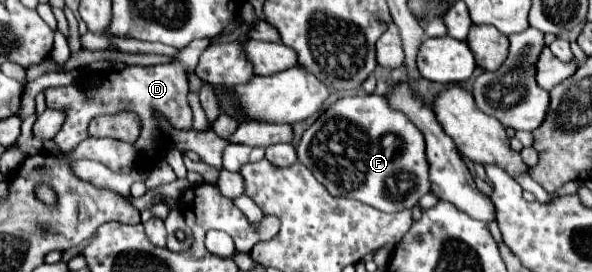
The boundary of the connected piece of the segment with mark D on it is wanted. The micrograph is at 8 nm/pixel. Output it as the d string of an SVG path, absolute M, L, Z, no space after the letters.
M198 38L180 54L176 56L176 62L162 64L162 66L128 66L124 70L108 70L108 72L92 72L80 84L72 86L58 86L58 88L46 88L44 90L45 103L47 108L52 110L64 110L64 132L58 132L54 136L56 146L62 152L72 152L82 140L88 138L88 124L92 118L100 114L116 114L116 110L130 110L136 112L142 120L142 134L134 142L134 150L140 156L142 164L156 164L156 160L150 157L150 150L154 146L154 138L157 133L162 134L156 116L164 116L170 126L178 130L192 130L192 110L186 100L188 92L188 80L186 70L194 68L198 64L200 54L210 46L210 38Z

